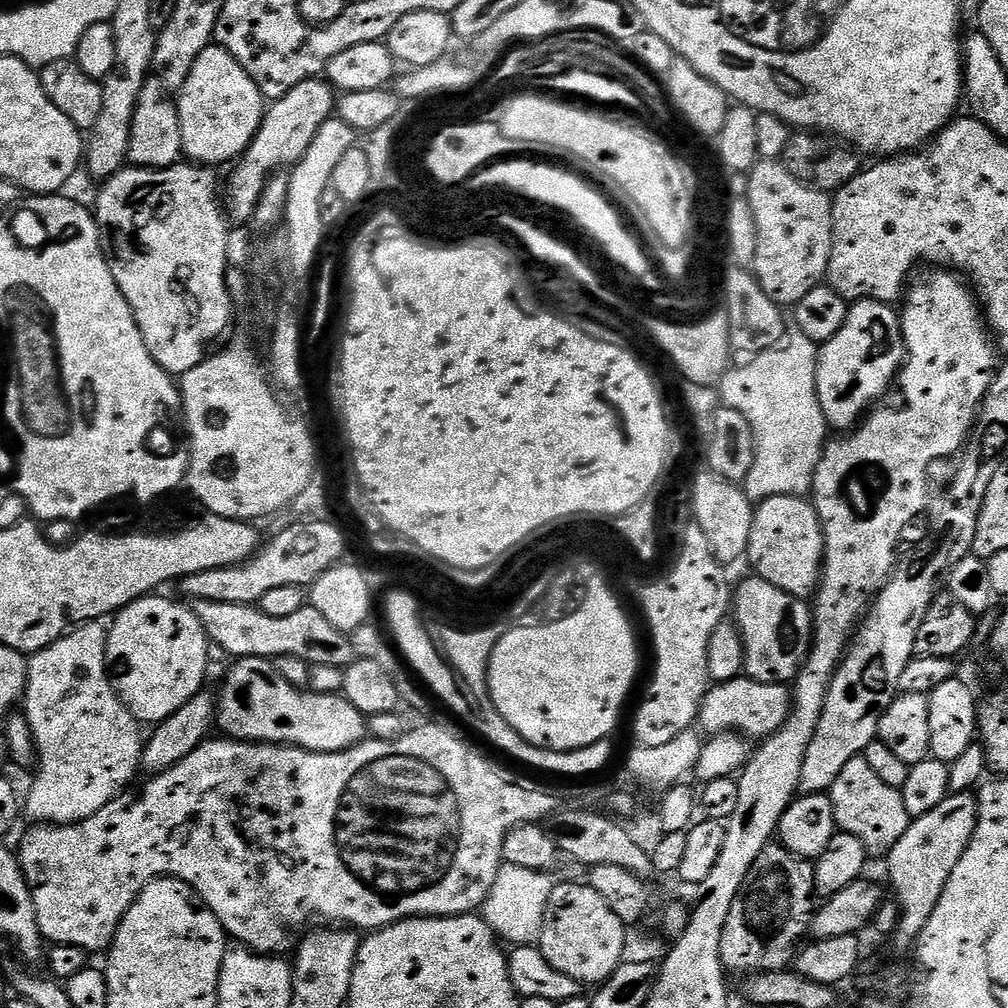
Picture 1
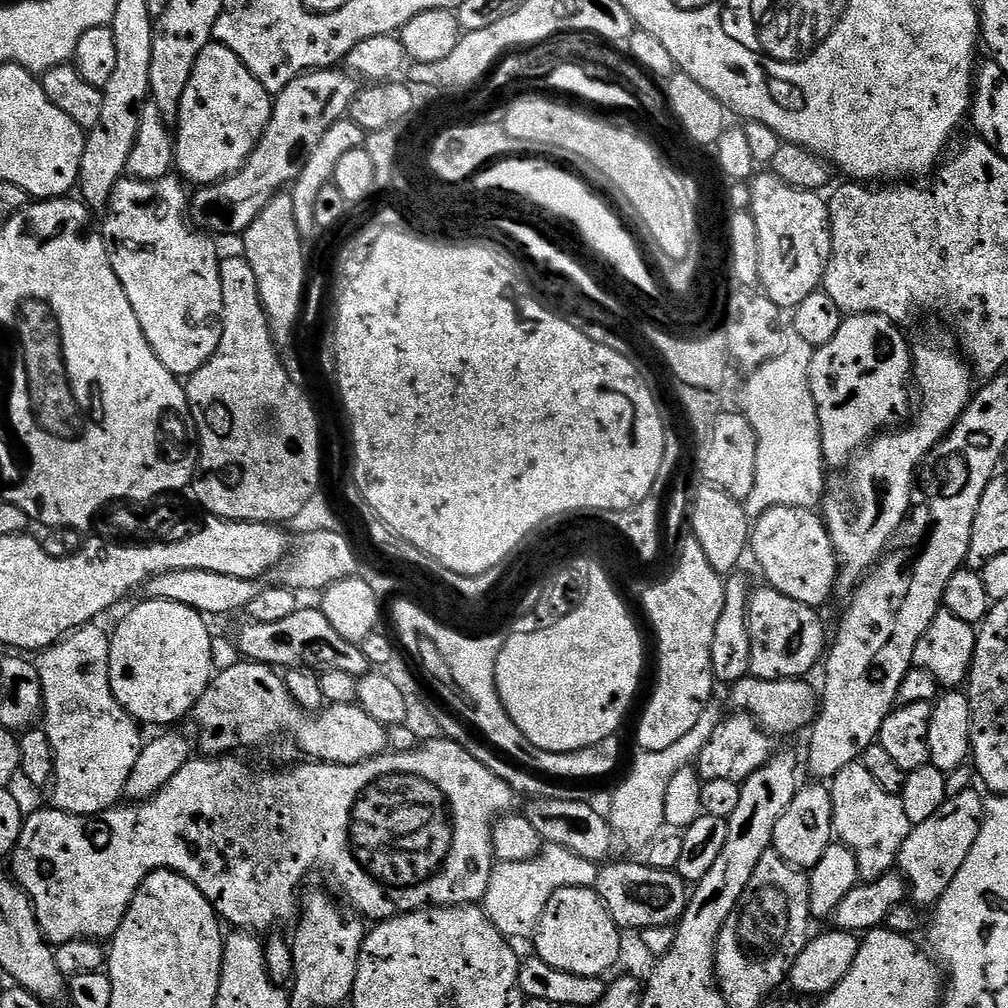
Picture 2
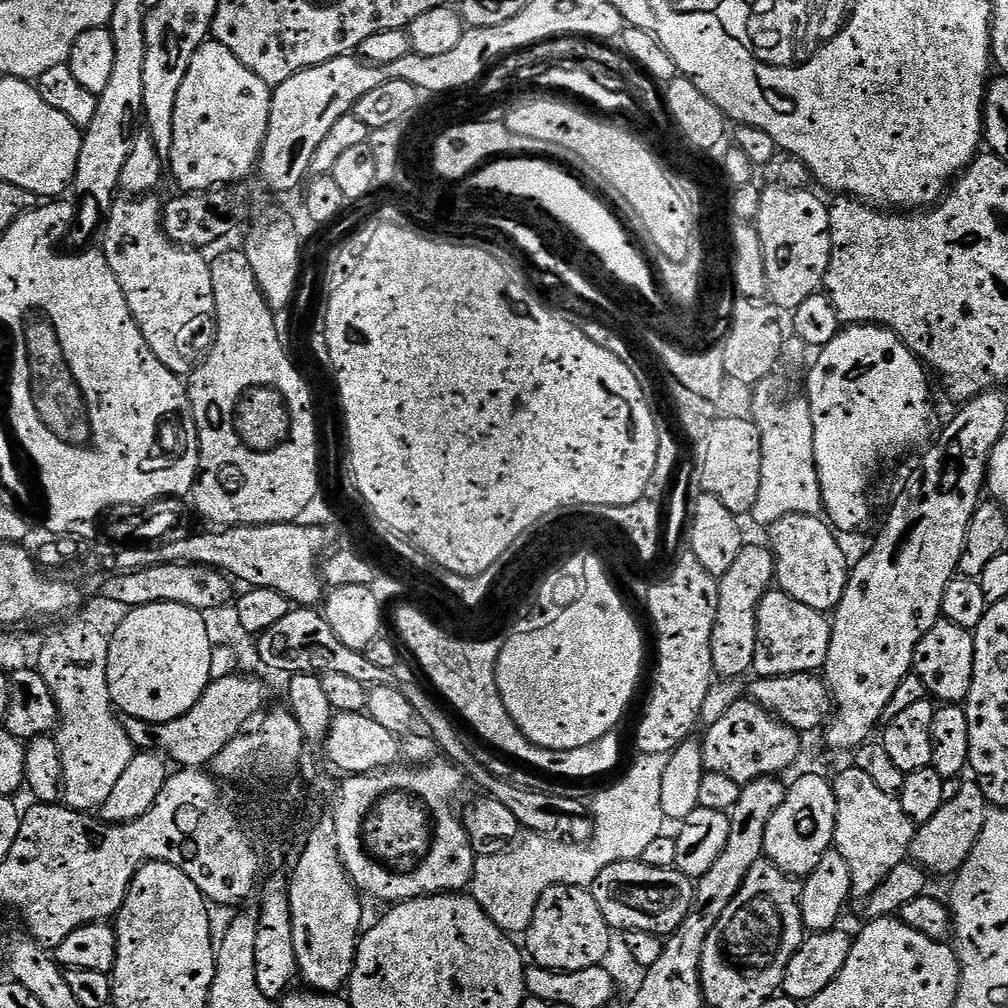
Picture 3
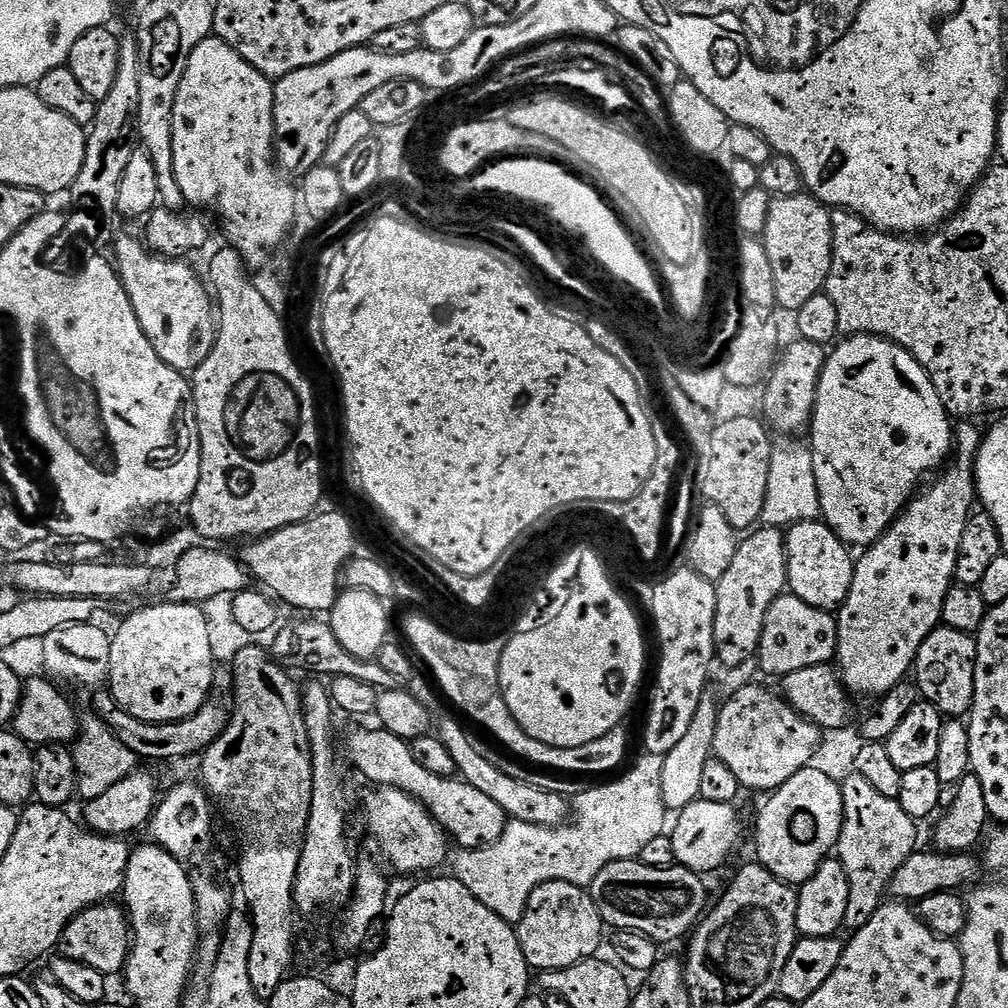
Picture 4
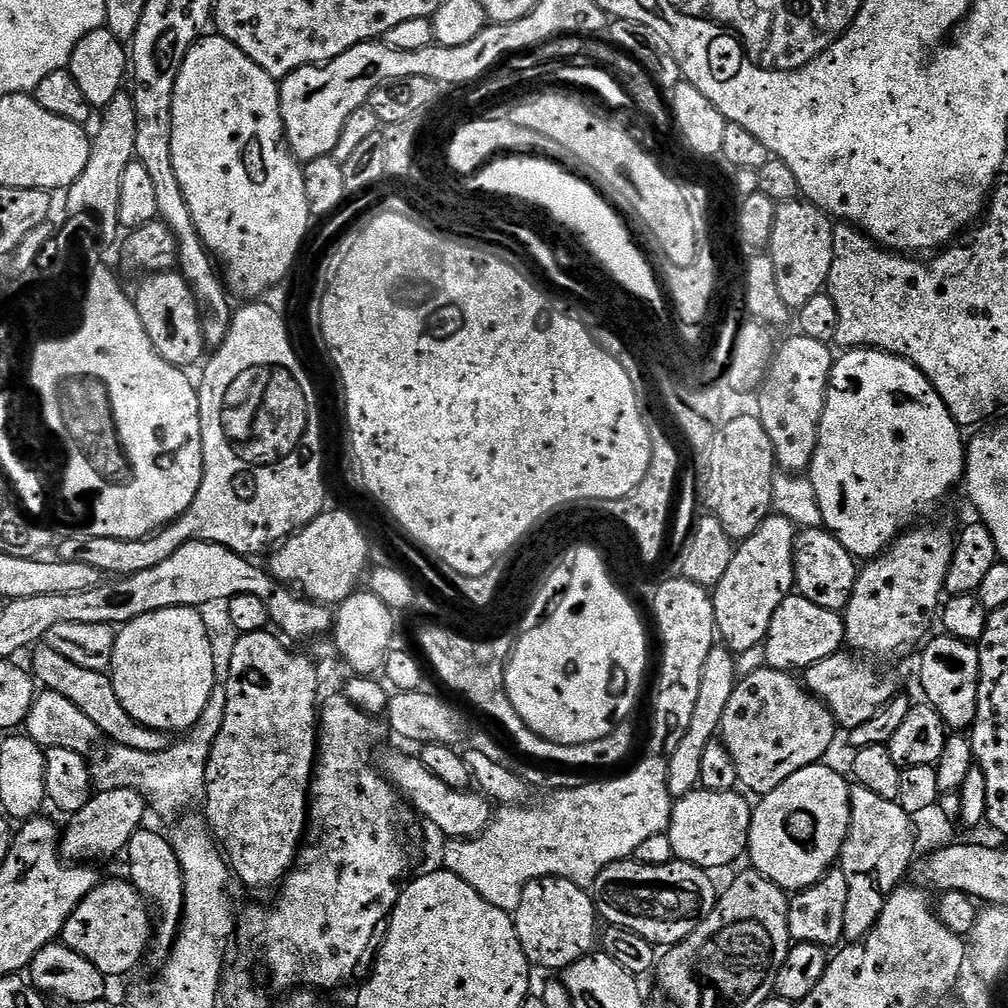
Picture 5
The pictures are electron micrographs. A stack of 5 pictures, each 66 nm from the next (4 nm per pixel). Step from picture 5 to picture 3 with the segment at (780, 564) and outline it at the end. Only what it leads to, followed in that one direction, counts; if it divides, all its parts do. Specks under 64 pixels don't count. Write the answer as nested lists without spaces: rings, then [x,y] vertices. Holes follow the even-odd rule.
[[[749,543],[745,546],[738,559],[730,565],[730,570],[718,578],[718,614],[714,634],[710,638],[710,654],[713,673],[720,678],[747,677],[753,671],[756,611],[776,578],[776,560],[772,557],[772,550],[760,544]]]

